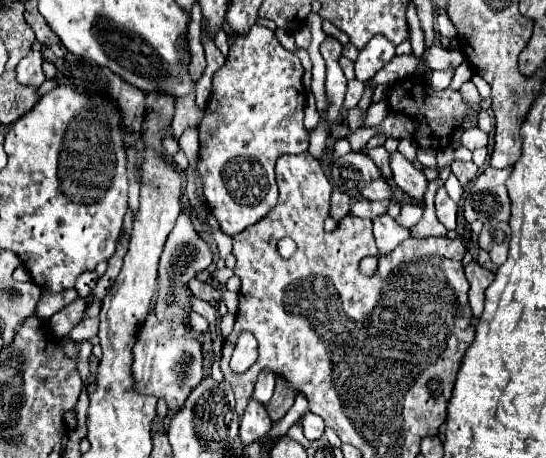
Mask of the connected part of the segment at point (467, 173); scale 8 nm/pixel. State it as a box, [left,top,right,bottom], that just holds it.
[450,161,478,187]

